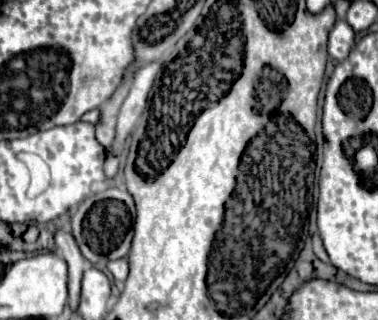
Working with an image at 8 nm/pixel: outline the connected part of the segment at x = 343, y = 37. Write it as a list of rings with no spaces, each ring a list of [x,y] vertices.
[[[338,19],[330,31],[330,39],[328,39],[328,53],[338,59],[344,61],[352,47],[354,47],[354,29],[348,25],[346,19]]]

